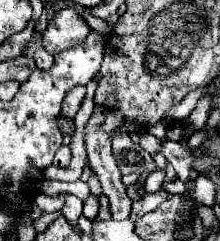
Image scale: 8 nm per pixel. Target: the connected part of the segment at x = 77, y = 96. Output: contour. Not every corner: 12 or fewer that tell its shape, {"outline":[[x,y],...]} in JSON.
{"outline":[[75,85],[63,99],[61,113],[75,117],[85,97],[85,85]]}

